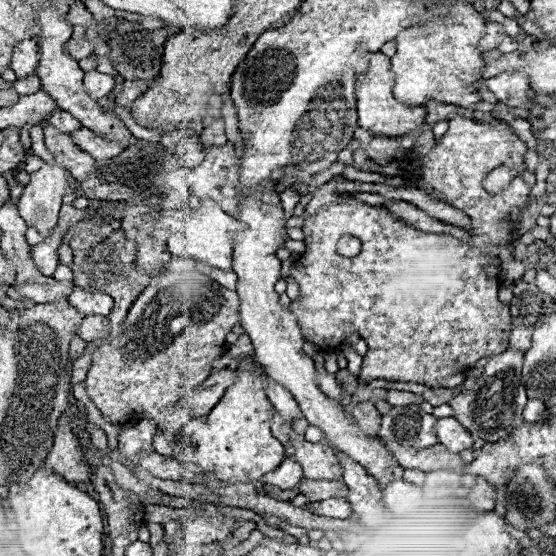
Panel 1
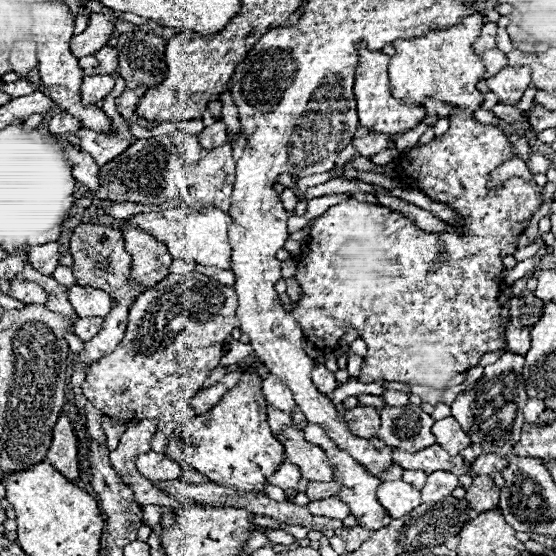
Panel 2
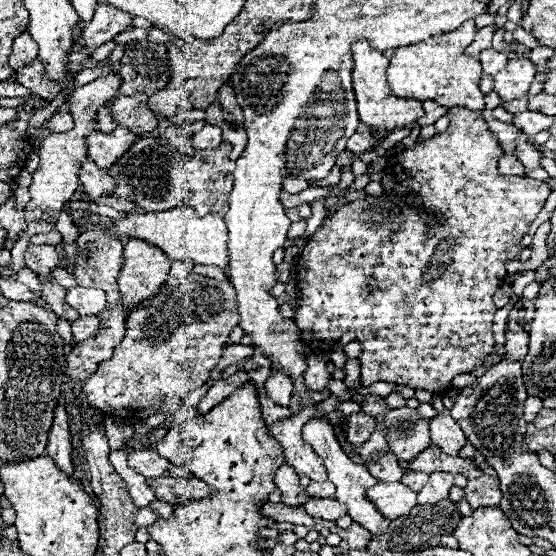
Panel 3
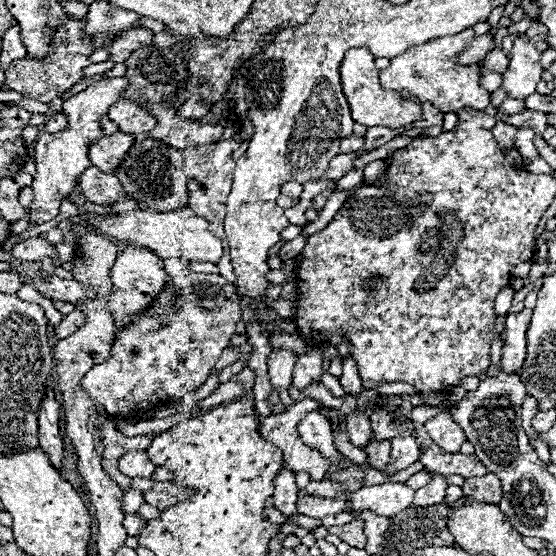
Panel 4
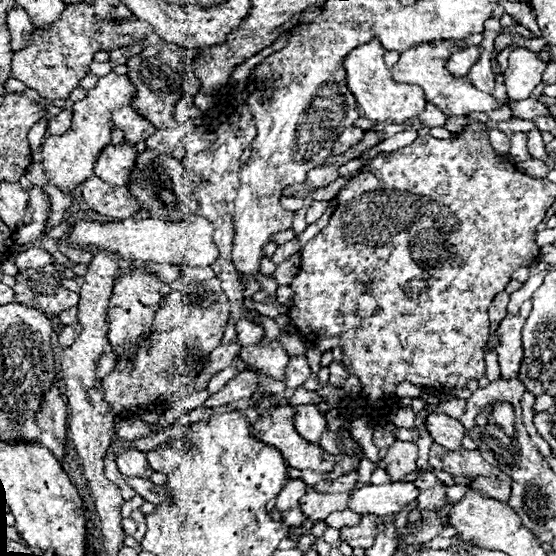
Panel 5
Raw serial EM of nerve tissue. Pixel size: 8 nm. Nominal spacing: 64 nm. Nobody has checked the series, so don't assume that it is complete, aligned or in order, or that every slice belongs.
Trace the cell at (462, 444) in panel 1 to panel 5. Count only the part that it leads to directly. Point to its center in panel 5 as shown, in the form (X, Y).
(444, 431)

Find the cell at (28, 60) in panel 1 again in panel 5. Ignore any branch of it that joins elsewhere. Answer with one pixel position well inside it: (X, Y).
(20, 24)

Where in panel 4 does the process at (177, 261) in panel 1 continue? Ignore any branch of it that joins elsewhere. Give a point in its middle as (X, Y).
(173, 266)

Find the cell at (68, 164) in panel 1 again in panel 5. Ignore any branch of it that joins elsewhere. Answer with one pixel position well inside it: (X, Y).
(113, 201)

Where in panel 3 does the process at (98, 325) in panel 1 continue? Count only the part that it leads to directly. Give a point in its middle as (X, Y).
(84, 329)

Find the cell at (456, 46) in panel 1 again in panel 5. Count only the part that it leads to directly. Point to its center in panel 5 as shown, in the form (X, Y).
(425, 67)

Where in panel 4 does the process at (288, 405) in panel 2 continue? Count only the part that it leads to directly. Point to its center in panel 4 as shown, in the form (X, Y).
(281, 362)

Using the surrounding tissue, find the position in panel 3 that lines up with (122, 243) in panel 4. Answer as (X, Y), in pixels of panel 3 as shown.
(125, 247)

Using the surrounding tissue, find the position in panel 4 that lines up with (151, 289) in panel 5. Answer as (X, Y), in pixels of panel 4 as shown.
(150, 283)

